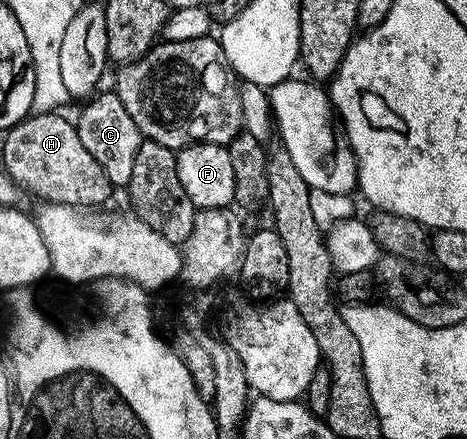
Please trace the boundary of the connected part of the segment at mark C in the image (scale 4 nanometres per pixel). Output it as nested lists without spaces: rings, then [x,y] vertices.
[[[116,91],[100,92],[86,103],[90,104],[82,110],[81,117],[76,117],[79,142],[83,142],[87,154],[91,154],[91,158],[103,166],[103,174],[107,174],[110,185],[128,186],[131,182],[131,169],[135,167],[135,154],[139,154],[143,137],[131,114],[123,110],[123,102],[119,102]]]

